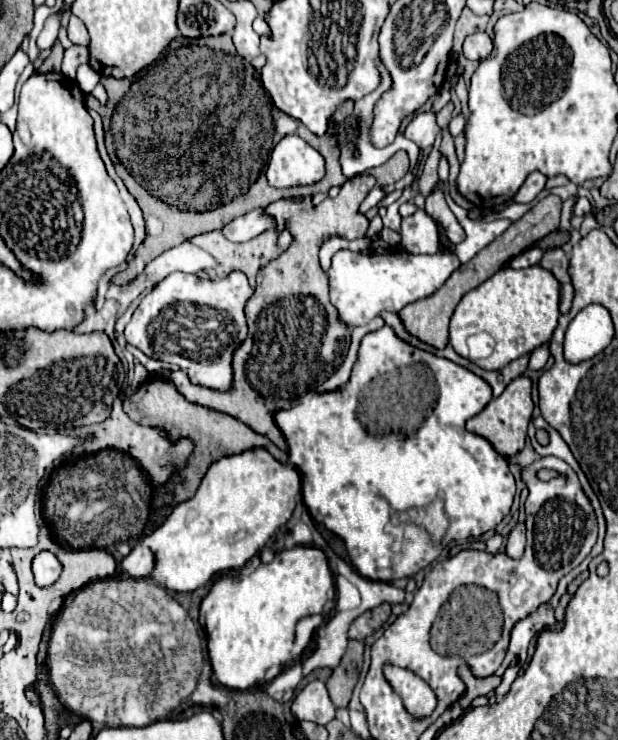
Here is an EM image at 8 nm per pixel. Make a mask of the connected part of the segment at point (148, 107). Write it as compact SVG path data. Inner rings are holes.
M220 35L220 37L200 37L200 39L178 39L178 41L180 47L164 53L164 57L158 59L152 67L148 67L146 73L134 83L130 79L102 77L102 85L106 87L110 97L108 105L100 107L106 131L106 149L112 157L112 163L120 179L128 181L128 191L138 201L146 221L146 237L138 245L136 255L128 263L128 267L114 275L112 283L116 285L132 281L146 267L148 261L152 261L166 249L176 247L194 235L222 229L224 225L216 225L216 205L230 201L232 197L236 197L236 193L244 193L244 189L252 185L252 181L260 175L260 171L264 171L264 165L268 163L268 153L272 151L274 123L272 123L270 97L262 89L256 73L254 77L252 73L250 75L246 73L246 65L242 63L244 59L236 55L230 37ZM178 209L212 209L212 211L192 213Z

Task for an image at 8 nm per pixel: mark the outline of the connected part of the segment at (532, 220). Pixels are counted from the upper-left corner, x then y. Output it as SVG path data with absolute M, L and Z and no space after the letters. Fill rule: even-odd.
M546 195L544 199L540 199L522 219L518 219L516 223L512 223L500 237L496 237L496 241L492 241L492 245L488 245L480 253L476 253L476 257L472 261L468 261L466 265L460 265L436 293L432 293L430 297L424 297L420 301L408 303L398 313L402 317L402 321L404 321L406 329L412 335L416 335L420 341L424 341L428 345L434 345L436 349L444 349L446 343L448 343L448 323L450 323L450 317L452 317L458 301L468 291L472 291L474 287L478 287L480 283L484 283L488 277L492 277L512 257L520 255L522 251L526 251L528 247L532 247L536 241L540 241L548 233L556 231L558 225L560 225L560 209L562 209L562 199L558 195Z

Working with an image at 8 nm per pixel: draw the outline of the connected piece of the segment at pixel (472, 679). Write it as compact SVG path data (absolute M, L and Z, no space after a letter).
M460 665L458 675L462 677L462 681L464 681L464 685L466 685L466 693L464 693L464 697L462 697L462 707L464 707L464 709L470 707L472 699L476 699L476 697L480 697L480 695L488 695L490 691L494 691L494 689L500 685L500 681L502 681L502 677L498 677L498 675L476 677L468 665Z

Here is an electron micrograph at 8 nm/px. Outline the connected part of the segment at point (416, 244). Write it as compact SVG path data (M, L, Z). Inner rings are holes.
M424 209L402 219L400 235L400 247L412 255L432 255L440 251L438 225Z

